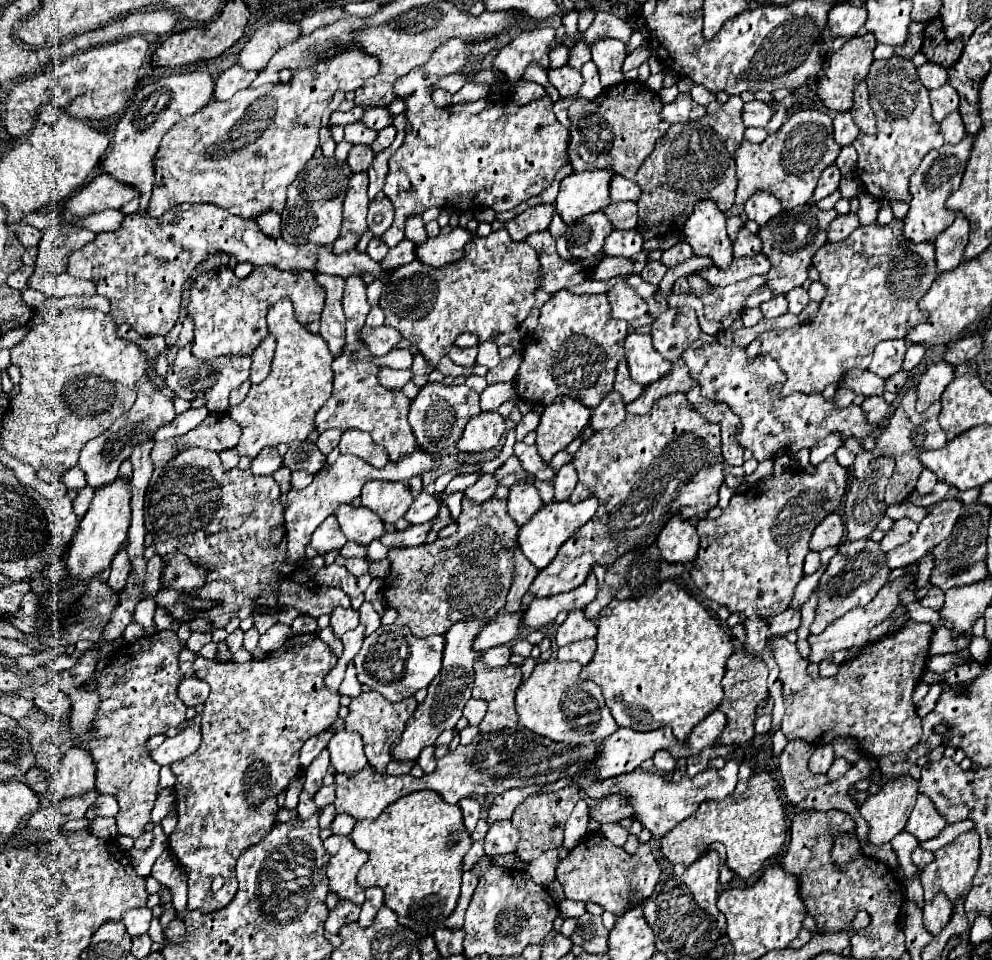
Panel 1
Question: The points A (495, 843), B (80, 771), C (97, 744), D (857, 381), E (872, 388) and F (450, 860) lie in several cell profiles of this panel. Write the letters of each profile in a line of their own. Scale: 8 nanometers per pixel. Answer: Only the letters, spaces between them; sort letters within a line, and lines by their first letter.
A
B
C
D E
F

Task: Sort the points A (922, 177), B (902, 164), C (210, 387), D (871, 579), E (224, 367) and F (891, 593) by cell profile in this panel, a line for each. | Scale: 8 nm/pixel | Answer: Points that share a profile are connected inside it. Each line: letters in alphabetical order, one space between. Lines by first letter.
A
B
C E
D
F

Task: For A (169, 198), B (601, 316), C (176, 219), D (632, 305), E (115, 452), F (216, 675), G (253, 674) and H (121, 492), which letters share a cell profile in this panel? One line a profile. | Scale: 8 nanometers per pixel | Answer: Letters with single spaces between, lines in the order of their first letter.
A
B
C
D
E
F G
H

